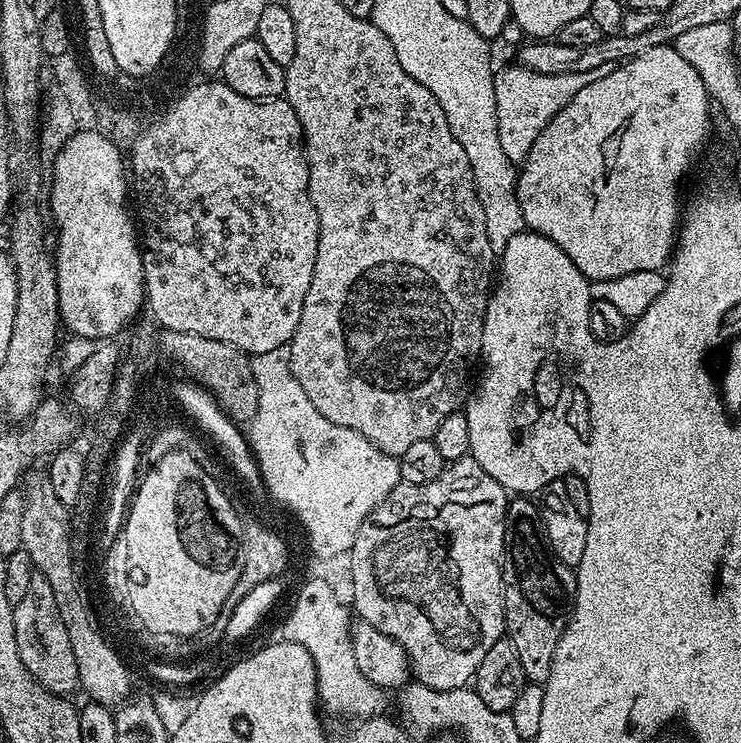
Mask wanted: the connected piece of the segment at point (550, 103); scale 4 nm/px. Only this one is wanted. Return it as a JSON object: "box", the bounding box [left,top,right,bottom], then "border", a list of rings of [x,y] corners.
{"box":[494,64,613,166],"border":[[[603,64],[589,72],[580,74],[538,74],[534,70],[526,70],[519,66],[504,68],[494,75],[494,102],[498,114],[498,139],[502,141],[502,150],[506,150],[506,158],[517,166],[524,163],[529,150],[534,146],[538,134],[544,127],[582,90],[582,86],[590,86],[590,82],[598,82],[598,78],[606,78],[613,65]]]}

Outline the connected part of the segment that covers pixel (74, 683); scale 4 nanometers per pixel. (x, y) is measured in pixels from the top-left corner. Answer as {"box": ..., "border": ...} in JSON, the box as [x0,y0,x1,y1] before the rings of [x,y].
{"box":[14,574,80,694],"border":[[[33,574],[30,578],[30,588],[26,590],[26,595],[22,602],[14,606],[14,630],[16,631],[16,641],[22,662],[26,670],[44,688],[57,694],[72,694],[68,692],[77,691],[80,683],[78,674],[78,662],[74,658],[74,650],[70,650],[70,638],[66,626],[62,626],[62,618],[58,614],[58,606],[54,606],[54,590],[50,582],[44,576]]]}

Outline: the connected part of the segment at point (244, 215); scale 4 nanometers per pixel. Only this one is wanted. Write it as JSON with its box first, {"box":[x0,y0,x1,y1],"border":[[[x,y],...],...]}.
{"box":[130,82,320,358],"border":[[[196,82],[195,91],[188,92],[188,96],[184,96],[184,100],[180,100],[180,104],[176,104],[176,108],[172,108],[172,112],[168,112],[168,116],[164,116],[164,120],[160,120],[160,124],[156,124],[156,128],[152,128],[152,132],[148,132],[148,136],[144,136],[144,140],[140,140],[140,144],[136,144],[136,147],[130,150],[130,176],[140,188],[141,220],[144,236],[148,236],[148,256],[144,256],[144,265],[148,264],[144,269],[146,308],[147,311],[152,311],[153,318],[161,324],[159,327],[170,332],[202,334],[202,338],[218,338],[218,342],[230,342],[230,346],[238,346],[252,358],[266,354],[270,350],[285,347],[288,341],[292,339],[294,330],[298,330],[298,318],[302,318],[302,306],[306,302],[306,290],[310,290],[310,278],[314,278],[314,258],[318,258],[318,234],[320,233],[318,210],[314,210],[308,193],[308,154],[304,150],[304,131],[298,122],[298,114],[294,114],[290,102],[283,98],[251,100],[242,94],[238,94],[238,90],[234,90],[223,82],[217,82],[217,84]]]}

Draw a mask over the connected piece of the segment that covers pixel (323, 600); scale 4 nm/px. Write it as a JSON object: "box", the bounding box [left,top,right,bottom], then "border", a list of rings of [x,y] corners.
{"box":[282,588,381,716],"border":[[[321,588],[305,590],[301,596],[297,613],[282,622],[283,639],[294,642],[298,646],[306,646],[310,650],[310,658],[314,658],[316,667],[316,693],[321,705],[324,704],[332,712],[344,716],[347,712],[356,714],[372,714],[380,704],[381,689],[372,685],[358,670],[358,662],[354,662],[352,637],[350,635],[350,608],[338,598],[332,599],[331,593]]]}

